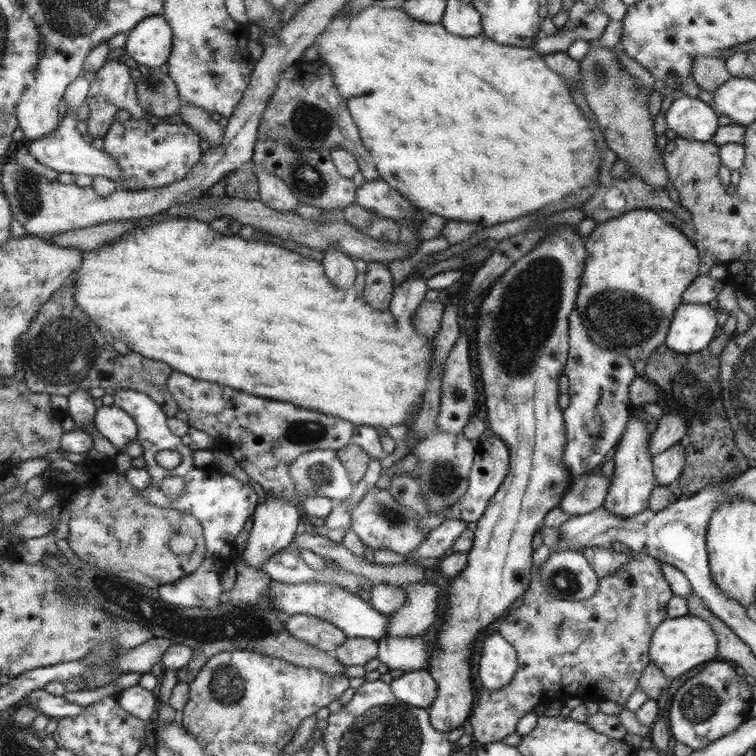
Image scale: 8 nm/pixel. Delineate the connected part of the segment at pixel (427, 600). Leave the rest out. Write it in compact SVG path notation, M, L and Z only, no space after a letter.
M414 582L404 591L402 607L388 615L384 634L389 638L417 636L435 622L439 588L433 583Z

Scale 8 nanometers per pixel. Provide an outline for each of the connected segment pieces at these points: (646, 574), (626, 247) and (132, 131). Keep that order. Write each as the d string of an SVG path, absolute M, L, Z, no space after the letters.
M637 553L631 561L618 568L613 576L599 579L596 592L585 600L558 600L545 602L539 574L533 571L528 588L521 596L521 606L509 611L499 624L497 632L503 636L516 651L517 670L513 680L501 690L485 690L477 696L477 702L469 715L468 725L472 728L473 747L501 741L516 731L517 721L531 713L537 704L549 704L557 700L563 706L569 698L583 702L603 702L609 700L624 705L631 692L638 686L640 673L650 661L648 648L652 634L660 622L667 617L668 601L672 592L661 574L659 561Z
M629 210L619 218L598 223L583 239L588 256L575 309L580 312L589 336L596 345L627 355L631 362L645 360L656 346L664 344L668 326L681 304L684 290L700 274L698 250L681 232L659 218L657 211L652 210Z
M129 118L123 123L110 124L107 134L102 137L102 149L121 167L124 178L121 187L130 191L156 189L172 182L181 181L200 160L203 153L199 149L201 138L185 123L173 119L155 119L154 121Z

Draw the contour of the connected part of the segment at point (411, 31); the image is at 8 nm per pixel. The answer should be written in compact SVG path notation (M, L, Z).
M367 6L365 10L335 13L325 28L317 34L312 45L316 48L318 61L327 67L333 75L332 81L344 99L353 122L357 122L360 141L365 142L367 151L375 160L374 165L379 179L383 179L394 188L411 207L418 211L442 216L454 221L478 222L482 227L507 222L523 216L525 212L533 212L547 202L559 200L579 188L585 188L598 182L597 152L593 148L593 136L589 132L589 120L581 116L577 106L569 95L569 86L565 79L549 70L542 55L530 47L501 45L483 34L469 38L461 38L449 34L440 24L419 22L399 8L381 8Z

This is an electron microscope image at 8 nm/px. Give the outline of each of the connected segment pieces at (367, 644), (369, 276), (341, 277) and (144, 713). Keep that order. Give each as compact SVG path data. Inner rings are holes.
M347 638L332 652L343 666L363 666L378 653L378 641L370 638Z
M366 263L364 284L362 297L365 302L375 310L388 310L394 286L385 263Z
M330 248L323 252L322 256L320 264L324 267L324 273L332 286L337 286L337 290L343 290L353 284L357 274L355 274L353 262L349 260L347 254Z
M136 684L122 690L116 697L116 702L121 710L141 719L149 726L151 714L155 712L155 696L151 692L147 692L147 690Z

